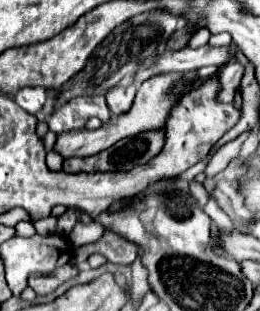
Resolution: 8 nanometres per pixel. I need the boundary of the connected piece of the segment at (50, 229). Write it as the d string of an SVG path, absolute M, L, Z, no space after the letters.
M45 217L45 219L39 219L39 221L35 221L33 225L35 225L35 229L37 229L37 233L41 233L41 235L47 235L47 233L55 233L55 217Z

